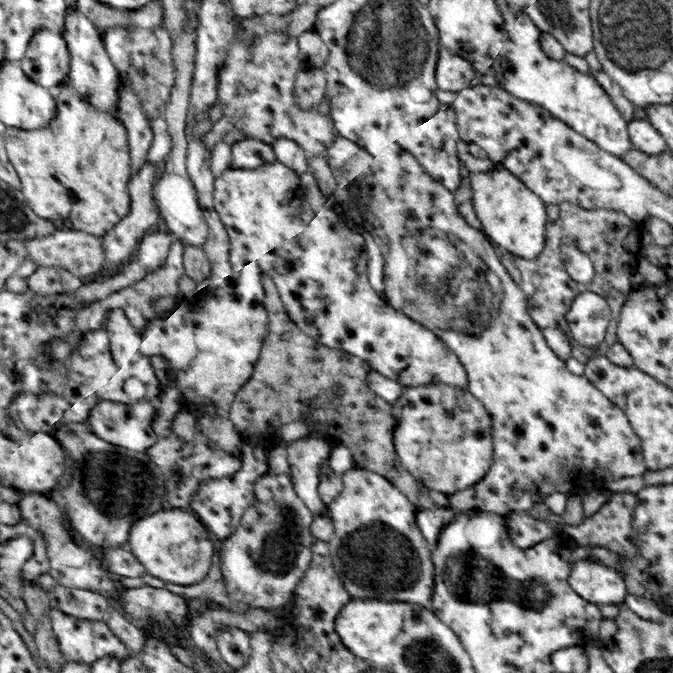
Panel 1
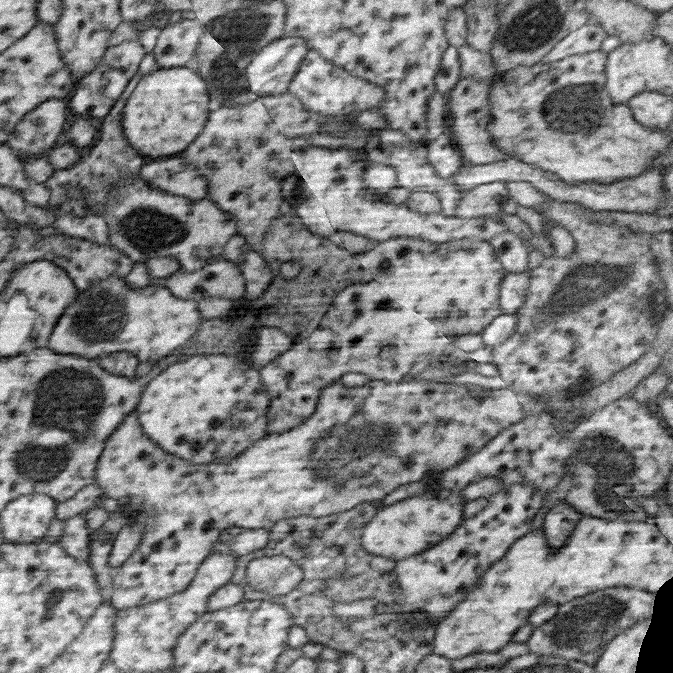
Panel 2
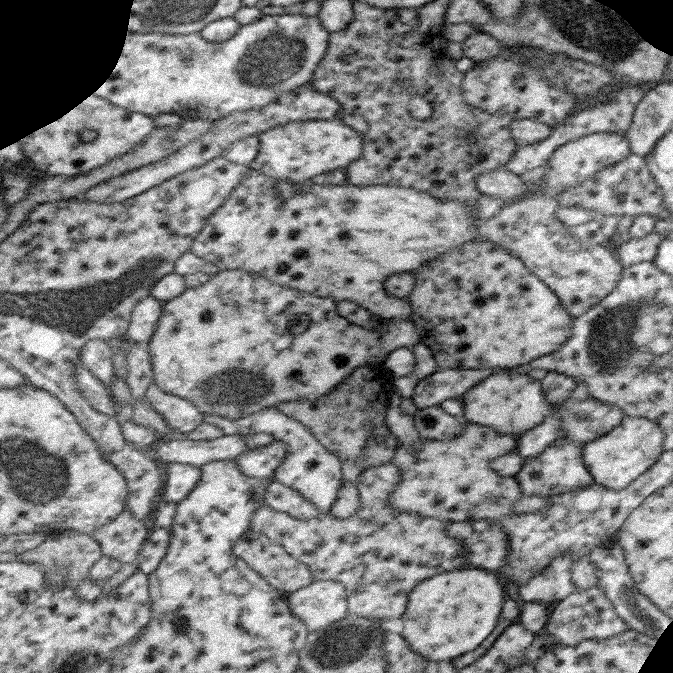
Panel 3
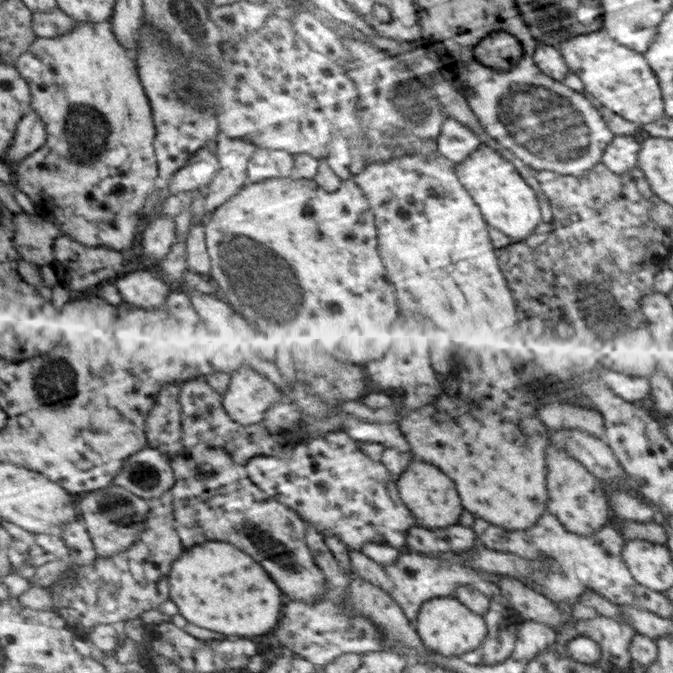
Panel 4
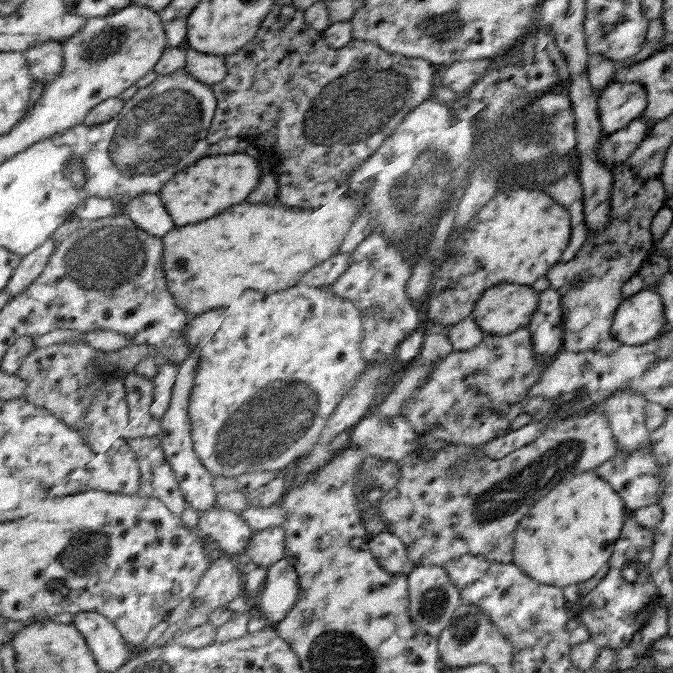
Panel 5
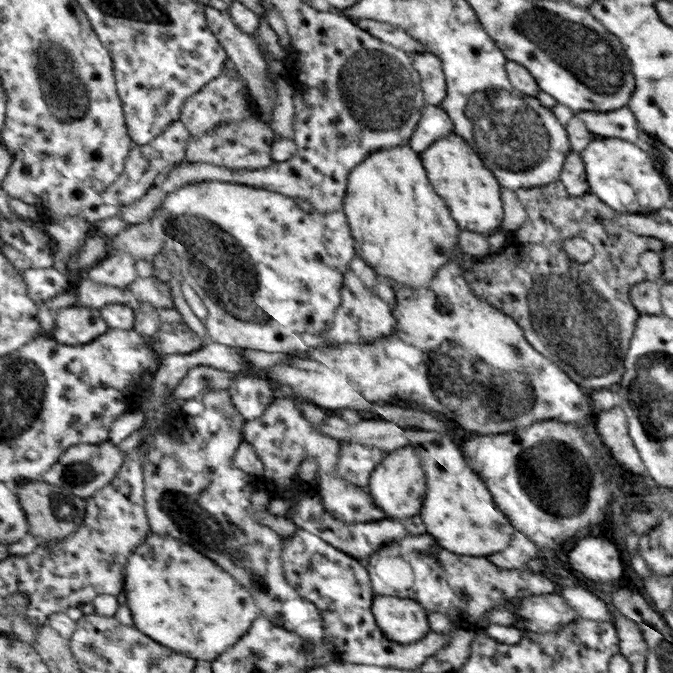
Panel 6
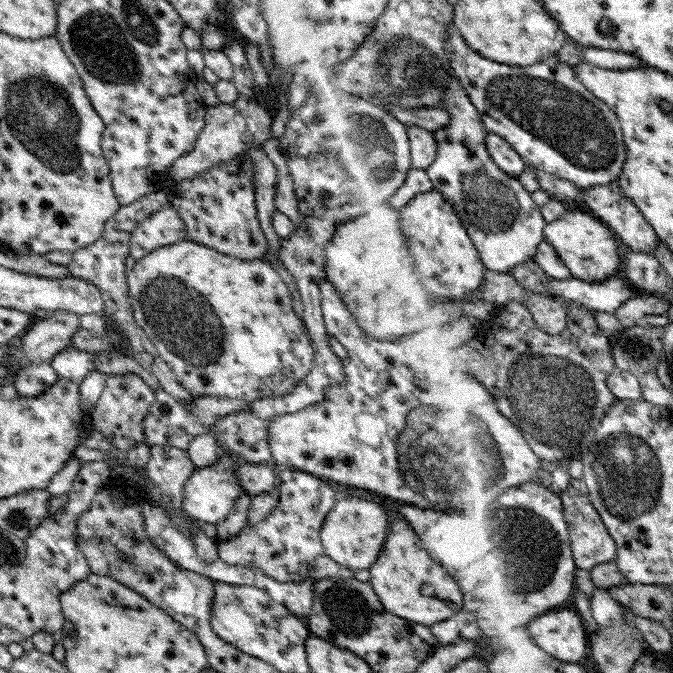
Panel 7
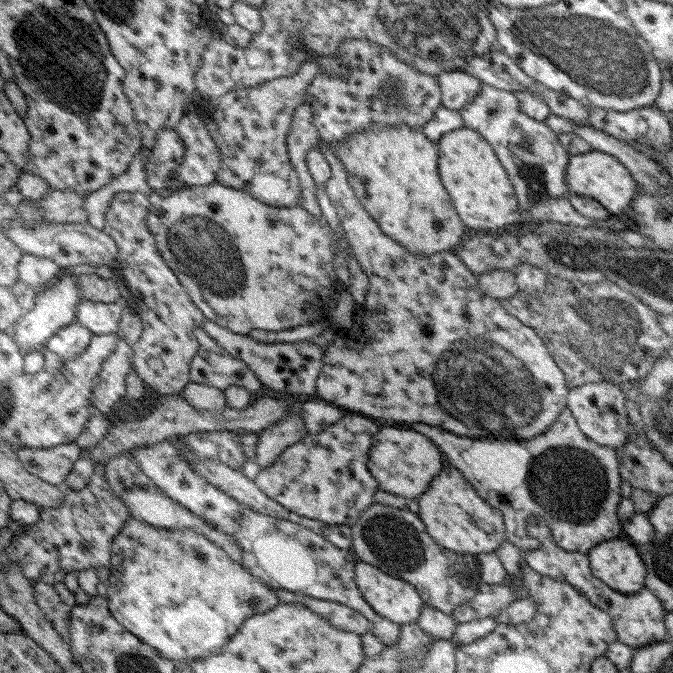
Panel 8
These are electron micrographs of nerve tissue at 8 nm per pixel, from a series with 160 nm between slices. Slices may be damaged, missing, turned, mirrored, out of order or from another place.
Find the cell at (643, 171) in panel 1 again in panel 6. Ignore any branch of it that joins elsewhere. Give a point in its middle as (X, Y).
(580, 314)

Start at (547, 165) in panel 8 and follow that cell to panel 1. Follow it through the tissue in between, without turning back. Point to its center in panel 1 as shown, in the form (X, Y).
(470, 27)

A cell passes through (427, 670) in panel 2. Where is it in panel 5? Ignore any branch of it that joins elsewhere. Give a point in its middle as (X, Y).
(210, 69)

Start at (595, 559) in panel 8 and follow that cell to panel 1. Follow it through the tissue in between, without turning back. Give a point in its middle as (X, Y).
(597, 583)

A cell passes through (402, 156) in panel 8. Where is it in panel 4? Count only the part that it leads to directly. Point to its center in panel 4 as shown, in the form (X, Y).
(432, 237)

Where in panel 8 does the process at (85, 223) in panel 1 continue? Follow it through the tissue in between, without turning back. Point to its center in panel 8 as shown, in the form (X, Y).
(85, 133)

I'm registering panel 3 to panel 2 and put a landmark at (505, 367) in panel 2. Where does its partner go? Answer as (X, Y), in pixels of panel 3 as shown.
(174, 249)

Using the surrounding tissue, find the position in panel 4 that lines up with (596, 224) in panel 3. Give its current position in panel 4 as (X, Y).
(624, 480)

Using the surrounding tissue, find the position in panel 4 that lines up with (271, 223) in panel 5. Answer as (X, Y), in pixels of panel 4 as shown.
(475, 255)

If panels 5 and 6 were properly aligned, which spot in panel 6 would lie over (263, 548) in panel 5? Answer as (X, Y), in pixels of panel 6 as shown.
(116, 298)

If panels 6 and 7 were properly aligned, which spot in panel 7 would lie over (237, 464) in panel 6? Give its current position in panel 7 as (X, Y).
(184, 515)

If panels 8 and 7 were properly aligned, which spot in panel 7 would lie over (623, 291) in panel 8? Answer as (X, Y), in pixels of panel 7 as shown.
(584, 358)

